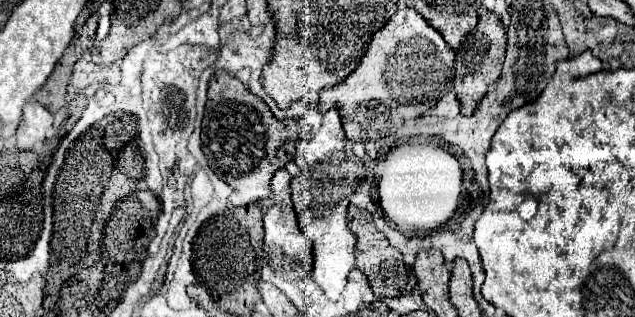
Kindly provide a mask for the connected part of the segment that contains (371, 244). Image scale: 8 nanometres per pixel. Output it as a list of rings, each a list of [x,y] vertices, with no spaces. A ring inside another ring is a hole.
[[[367,226],[367,232],[357,234],[357,268],[365,272],[369,278],[369,286],[377,296],[395,296],[397,284],[417,284],[413,280],[413,268],[403,262],[403,254],[389,244],[389,240],[381,240],[381,232],[377,226]]]

